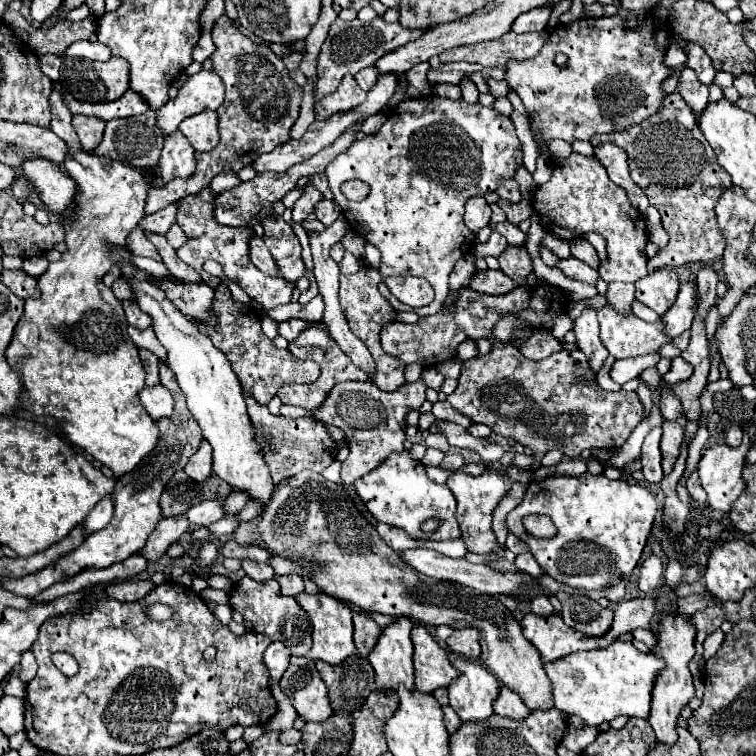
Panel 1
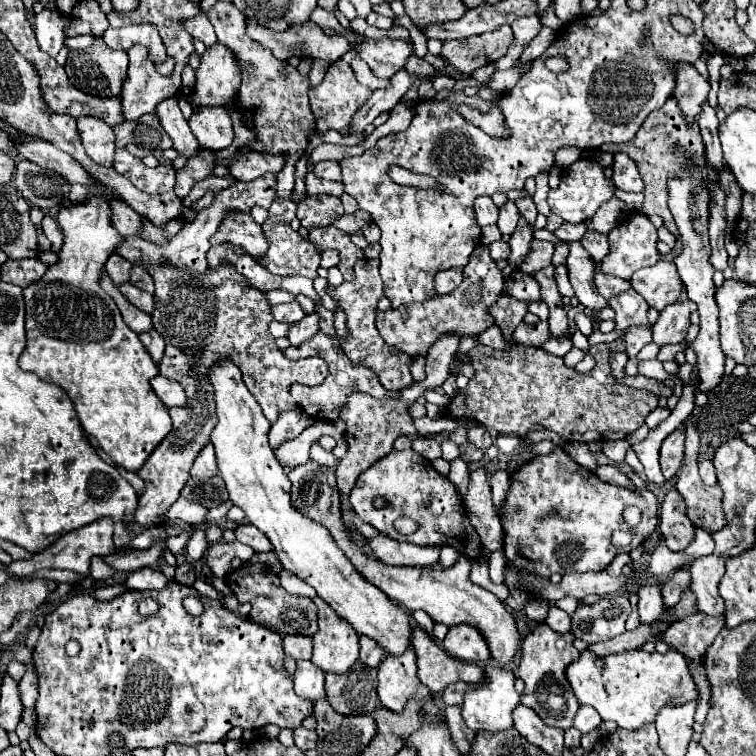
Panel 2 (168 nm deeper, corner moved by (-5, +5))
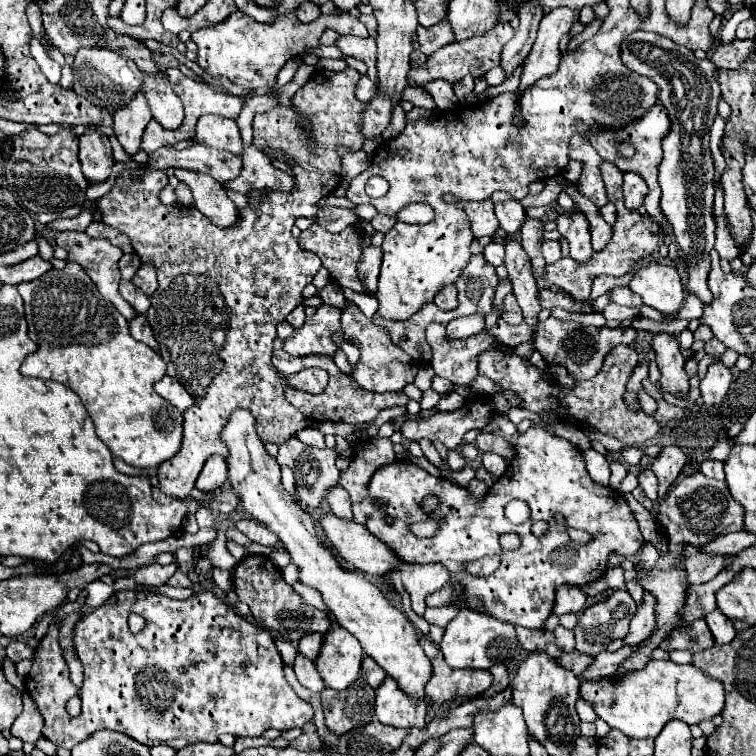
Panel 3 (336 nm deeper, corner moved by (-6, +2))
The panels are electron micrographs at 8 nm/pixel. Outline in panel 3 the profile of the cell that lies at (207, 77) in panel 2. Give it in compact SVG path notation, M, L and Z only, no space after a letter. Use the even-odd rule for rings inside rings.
M235 10L227 20L219 22L215 28L201 28L197 30L191 40L197 44L197 64L209 76L227 76L233 84L247 88L247 90L263 90L269 92L277 82L279 70L285 66L287 60L301 56L307 48L319 46L319 38L325 30L335 30L337 34L355 34L361 38L369 38L365 24L361 24L349 12L339 16L319 16L317 20L303 24L297 20L293 12L287 16L275 16L271 22L261 24L247 16L245 12Z

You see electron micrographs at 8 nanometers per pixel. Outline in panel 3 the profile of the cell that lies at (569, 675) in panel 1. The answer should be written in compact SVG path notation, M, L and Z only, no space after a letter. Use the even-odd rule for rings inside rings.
M651 660L645 670L631 672L621 680L583 682L581 696L589 700L599 718L629 738L657 738L669 720L699 724L721 714L725 708L723 684L695 668L693 664L675 664L671 660Z

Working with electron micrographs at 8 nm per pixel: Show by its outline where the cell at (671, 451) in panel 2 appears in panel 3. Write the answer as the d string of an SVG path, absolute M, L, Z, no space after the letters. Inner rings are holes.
M667 446L661 450L661 454L653 460L651 470L657 476L659 482L659 498L667 492L667 488L675 482L675 478L679 476L683 464L685 464L685 454L681 452L681 448L677 446Z

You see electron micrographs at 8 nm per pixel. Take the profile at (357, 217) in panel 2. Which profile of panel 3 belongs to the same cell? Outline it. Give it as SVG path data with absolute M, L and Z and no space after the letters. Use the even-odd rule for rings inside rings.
M377 214L373 218L373 228L379 230L379 232L383 232L383 234L389 232L393 228L393 224L395 224L395 220L391 216L385 216L385 214Z

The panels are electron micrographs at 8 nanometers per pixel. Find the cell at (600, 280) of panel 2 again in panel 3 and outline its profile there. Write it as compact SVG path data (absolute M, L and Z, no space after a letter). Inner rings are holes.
M627 286L613 288L611 290L611 302L621 304L621 306L629 306L629 308L641 308L643 306L641 296L637 296L635 292L631 292Z

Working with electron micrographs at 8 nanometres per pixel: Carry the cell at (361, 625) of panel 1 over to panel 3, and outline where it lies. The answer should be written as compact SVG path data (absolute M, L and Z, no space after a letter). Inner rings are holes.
M365 656L365 658L363 658L363 664L361 664L361 678L363 678L363 682L367 682L371 688L377 688L377 686L387 678L387 674L383 672L383 668L381 668L375 660L371 660L369 656Z

